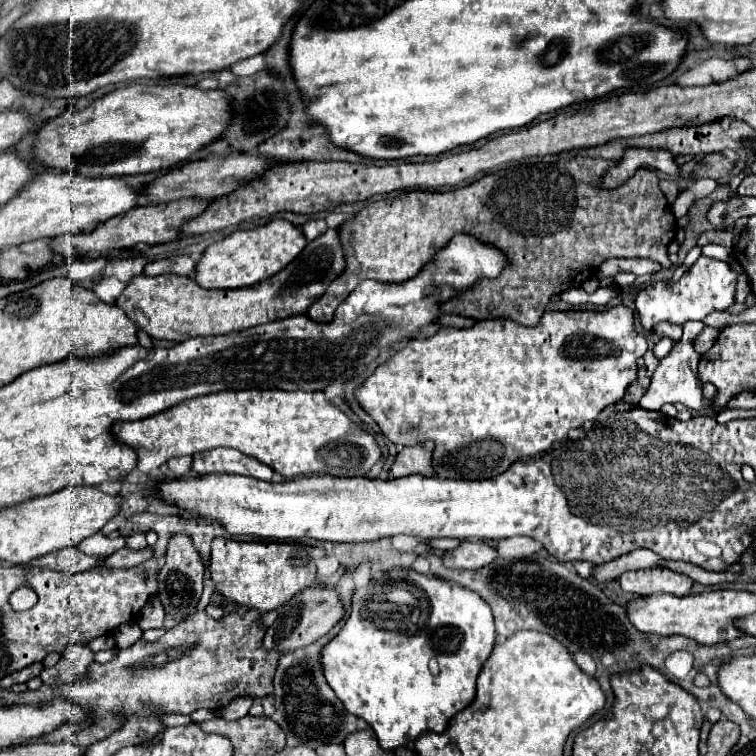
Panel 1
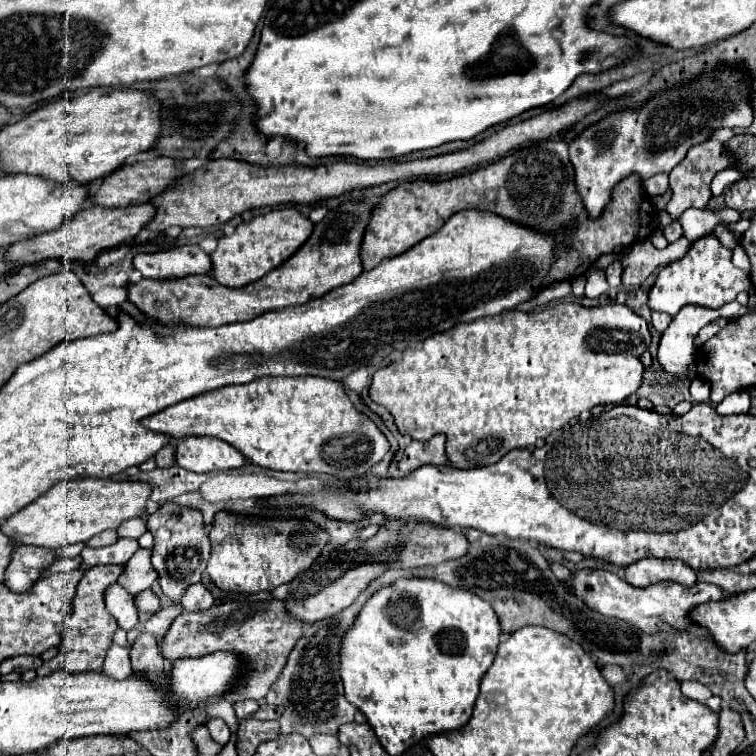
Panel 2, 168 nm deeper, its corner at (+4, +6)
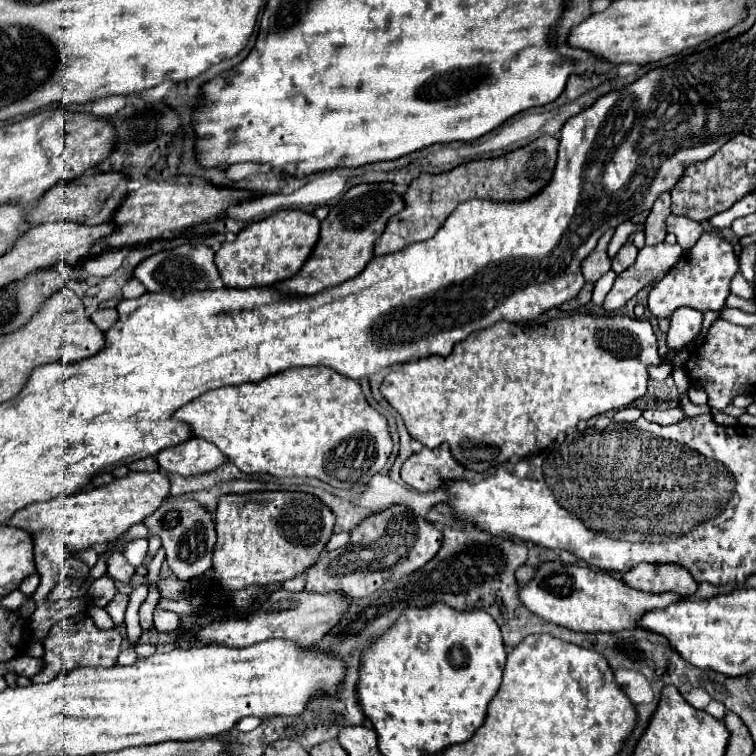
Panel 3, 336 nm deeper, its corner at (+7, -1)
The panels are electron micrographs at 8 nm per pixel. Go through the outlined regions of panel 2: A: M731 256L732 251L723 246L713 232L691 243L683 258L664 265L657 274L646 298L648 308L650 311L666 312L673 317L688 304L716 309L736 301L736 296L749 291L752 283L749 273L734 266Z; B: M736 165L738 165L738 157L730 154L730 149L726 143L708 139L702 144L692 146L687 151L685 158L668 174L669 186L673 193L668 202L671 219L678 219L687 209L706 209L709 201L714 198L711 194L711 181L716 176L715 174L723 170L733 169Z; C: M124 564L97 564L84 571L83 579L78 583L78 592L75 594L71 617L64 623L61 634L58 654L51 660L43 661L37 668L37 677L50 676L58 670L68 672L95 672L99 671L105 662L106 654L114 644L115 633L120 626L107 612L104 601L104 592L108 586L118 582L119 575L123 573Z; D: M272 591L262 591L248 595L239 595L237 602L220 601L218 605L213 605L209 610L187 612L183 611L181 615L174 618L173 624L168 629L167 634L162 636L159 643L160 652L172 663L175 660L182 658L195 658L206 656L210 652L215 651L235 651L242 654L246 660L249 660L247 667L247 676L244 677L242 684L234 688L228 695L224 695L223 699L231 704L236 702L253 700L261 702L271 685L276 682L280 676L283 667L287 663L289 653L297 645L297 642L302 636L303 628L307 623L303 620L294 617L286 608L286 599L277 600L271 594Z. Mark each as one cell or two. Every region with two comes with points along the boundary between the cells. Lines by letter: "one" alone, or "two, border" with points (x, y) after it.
A: one
B: one
C: one
D: one

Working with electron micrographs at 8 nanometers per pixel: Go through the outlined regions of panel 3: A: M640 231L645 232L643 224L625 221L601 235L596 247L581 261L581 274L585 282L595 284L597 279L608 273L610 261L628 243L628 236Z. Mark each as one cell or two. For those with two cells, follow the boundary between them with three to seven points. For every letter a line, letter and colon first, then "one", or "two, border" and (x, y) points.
A: two, border (615, 228), (606, 249), (606, 254), (610, 260)

